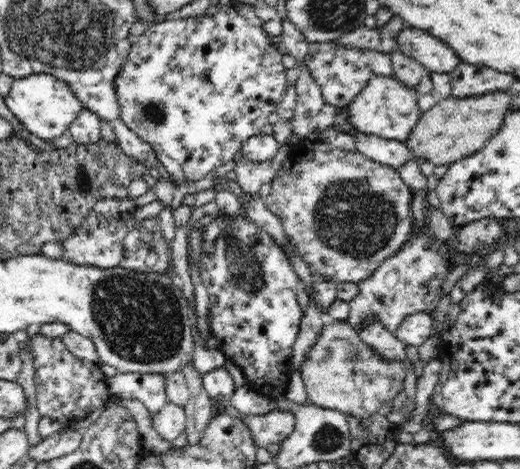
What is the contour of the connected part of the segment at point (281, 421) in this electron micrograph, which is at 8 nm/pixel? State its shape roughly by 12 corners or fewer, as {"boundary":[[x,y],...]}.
{"boundary":[[223,409],[249,430],[256,448],[281,444],[295,428],[287,411],[245,416]]}

